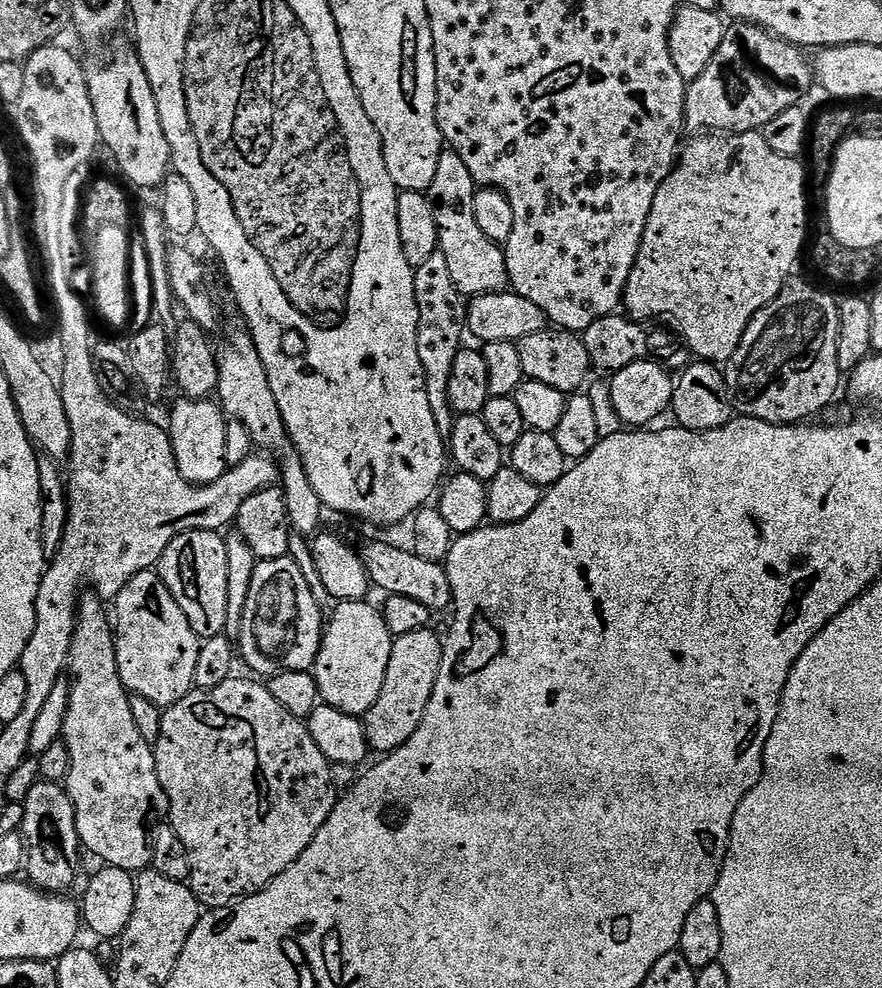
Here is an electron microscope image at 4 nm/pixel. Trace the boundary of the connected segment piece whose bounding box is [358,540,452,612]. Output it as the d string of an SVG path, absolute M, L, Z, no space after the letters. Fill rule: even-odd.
M383 540L368 542L358 550L359 556L371 585L380 588L385 595L400 595L412 598L426 606L431 612L447 611L451 607L452 591L447 569L438 562L423 560L410 552L404 552L394 546L388 546Z

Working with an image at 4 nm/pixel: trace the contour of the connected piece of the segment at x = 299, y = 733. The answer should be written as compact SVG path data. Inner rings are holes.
M231 678L222 682L221 685L214 686L213 689L194 690L186 698L182 698L182 702L167 708L162 718L162 734L158 734L158 742L154 746L158 782L162 782L164 793L168 799L166 816L172 829L178 834L178 838L182 838L182 843L186 845L186 854L190 854L192 893L208 910L228 908L236 901L260 892L274 878L278 878L278 874L285 872L302 854L302 850L306 850L306 846L310 846L310 842L314 842L314 834L318 834L318 830L322 830L326 818L330 818L338 799L336 784L332 781L333 765L328 763L326 754L322 754L322 750L318 750L314 738L310 738L307 723L294 718L294 714L290 714L290 710L283 708L274 699L274 694L270 694L267 683L256 678L251 679Z

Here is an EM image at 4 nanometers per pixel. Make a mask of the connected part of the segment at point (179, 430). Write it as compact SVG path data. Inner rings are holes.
M177 399L177 404L172 408L172 421L166 424L166 431L172 437L174 458L178 462L178 470L184 480L197 486L207 486L229 467L226 462L226 430L228 420L226 413L219 403L207 400Z

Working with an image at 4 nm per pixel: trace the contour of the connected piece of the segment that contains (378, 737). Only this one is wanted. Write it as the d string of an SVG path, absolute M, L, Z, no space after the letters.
M431 627L420 628L393 639L382 694L378 694L378 702L362 717L368 747L373 753L387 754L401 748L414 730L418 730L422 714L426 714L426 706L430 706L430 694L434 694L434 682L438 682L444 653L441 633L432 631Z

